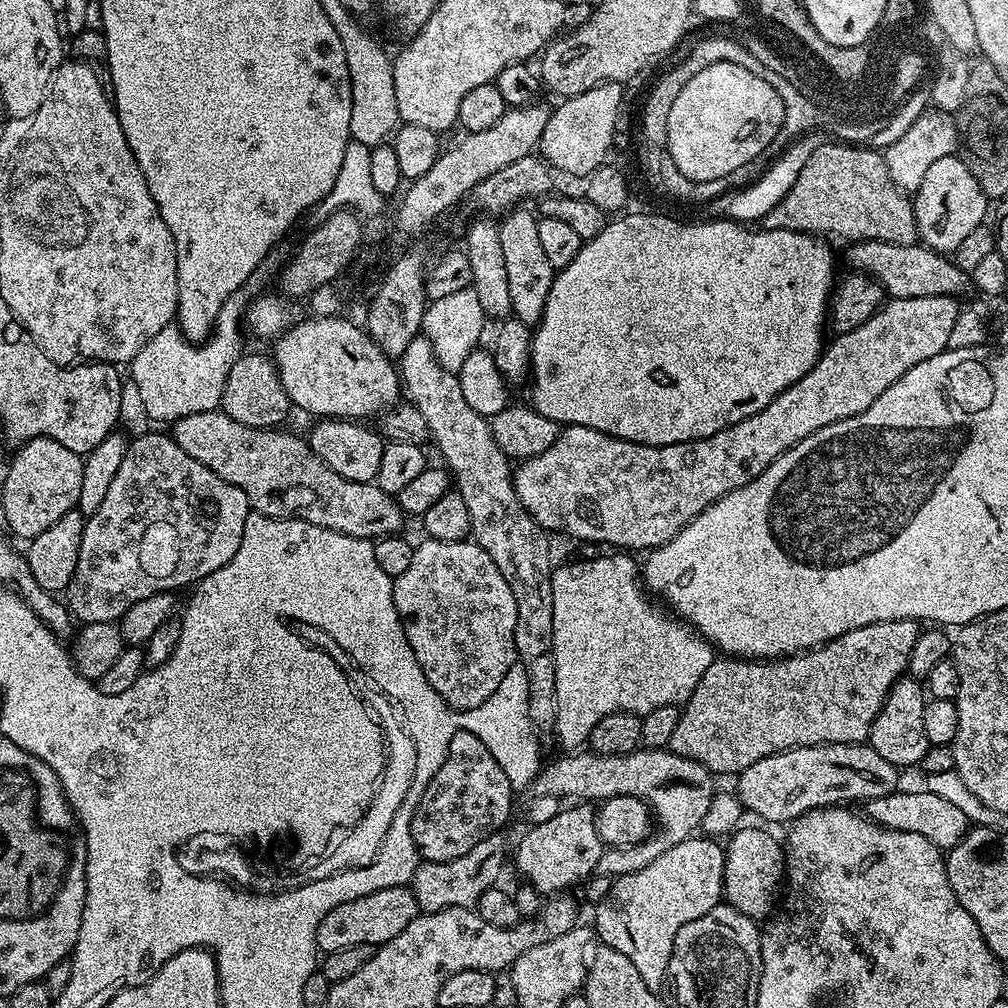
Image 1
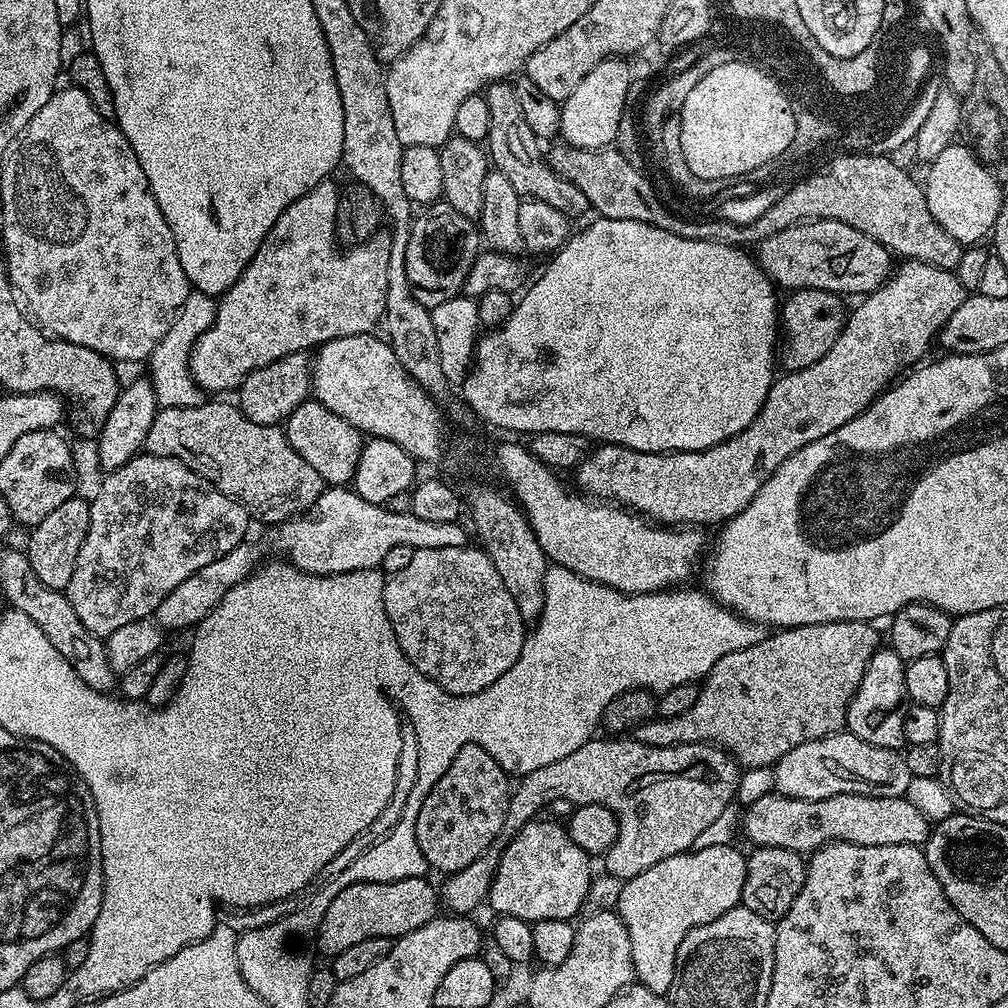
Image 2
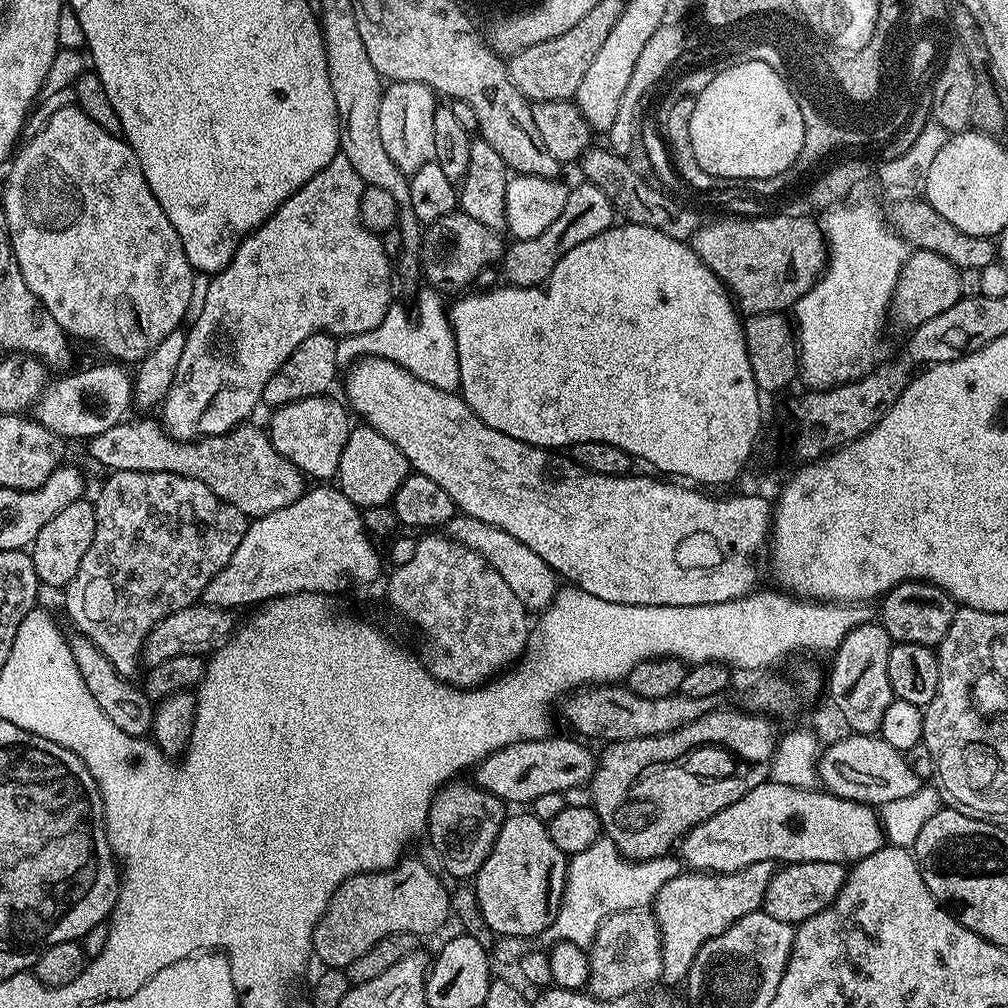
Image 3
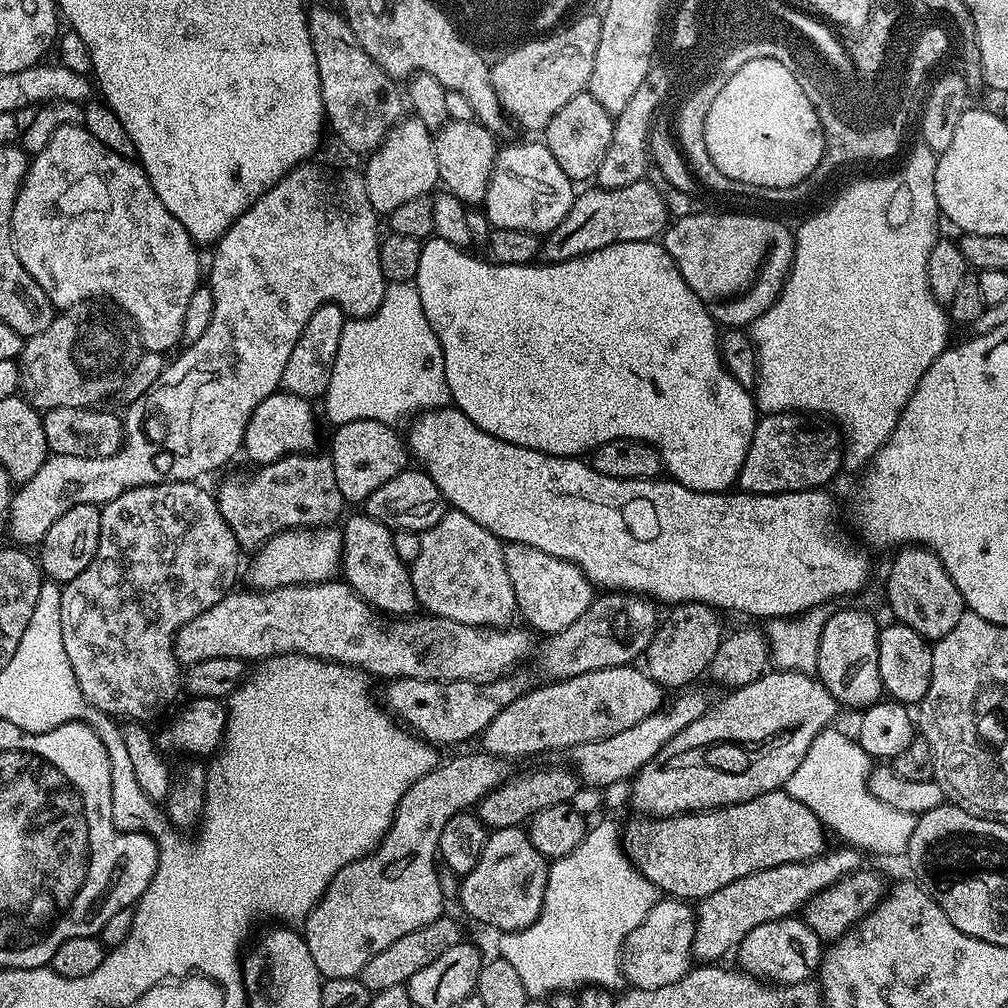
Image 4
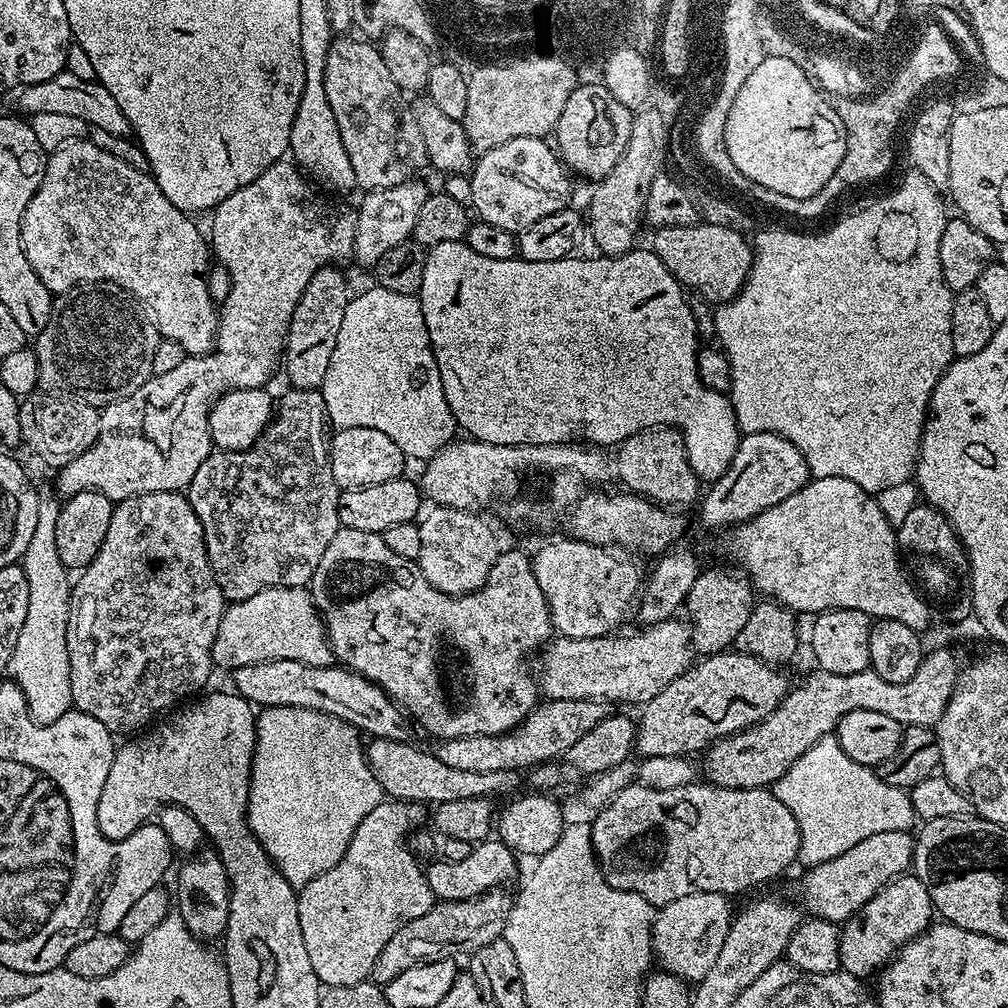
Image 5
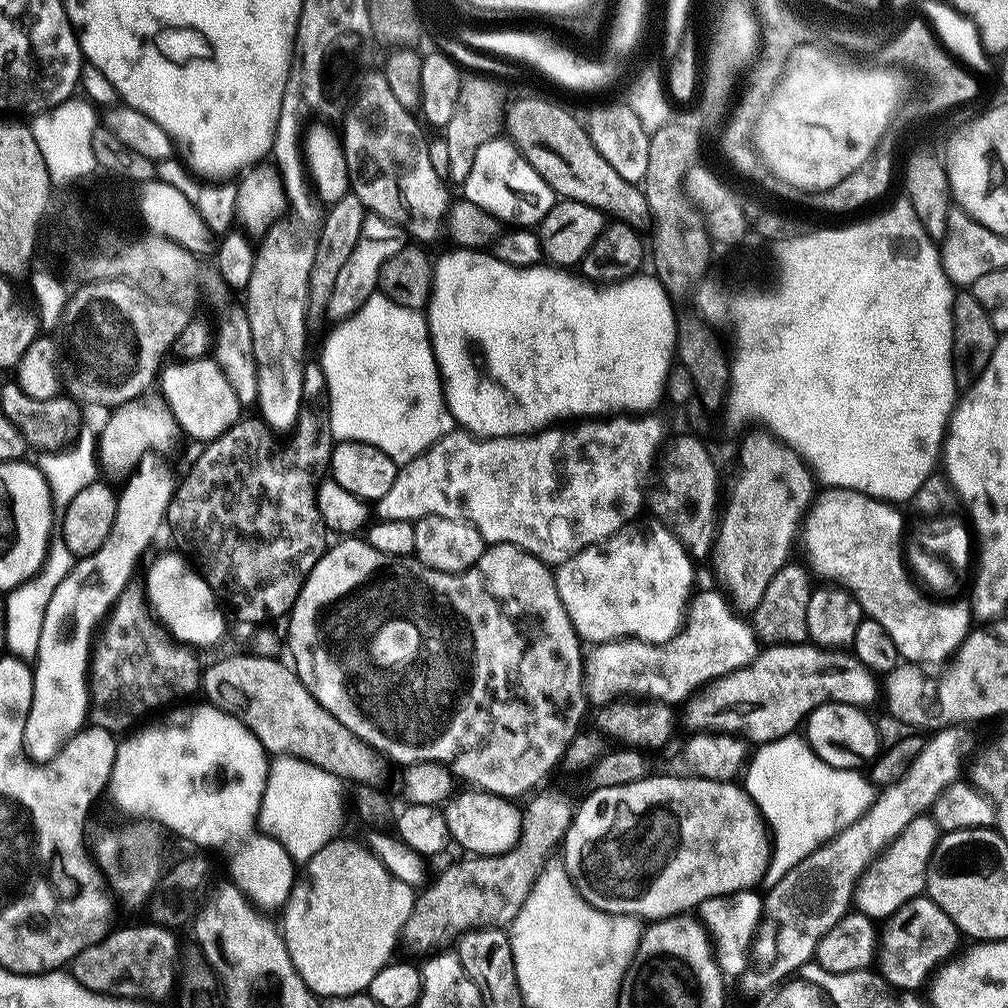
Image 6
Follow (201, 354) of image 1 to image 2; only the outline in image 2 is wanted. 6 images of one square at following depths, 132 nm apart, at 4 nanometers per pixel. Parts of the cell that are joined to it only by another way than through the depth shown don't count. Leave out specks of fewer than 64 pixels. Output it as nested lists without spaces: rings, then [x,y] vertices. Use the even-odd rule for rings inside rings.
[[[191,289],[165,337],[151,352],[148,359],[148,366],[150,366],[148,378],[152,381],[156,402],[160,408],[194,407],[203,402],[203,391],[192,378],[192,372],[189,370],[189,356],[196,345],[197,338],[201,337],[213,324],[216,317],[216,305],[217,301],[213,297],[205,292]]]

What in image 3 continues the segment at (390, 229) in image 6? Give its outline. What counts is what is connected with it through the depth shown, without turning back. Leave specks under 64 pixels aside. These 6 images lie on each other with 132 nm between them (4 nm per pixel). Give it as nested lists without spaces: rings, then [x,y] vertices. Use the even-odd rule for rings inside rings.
[[[392,82],[385,87],[384,97],[378,106],[378,134],[381,135],[382,146],[386,146],[386,154],[390,154],[394,166],[398,166],[406,174],[416,172],[418,166],[433,163],[434,142],[432,141],[432,131],[434,130],[434,114],[437,107],[437,93],[422,82]]]

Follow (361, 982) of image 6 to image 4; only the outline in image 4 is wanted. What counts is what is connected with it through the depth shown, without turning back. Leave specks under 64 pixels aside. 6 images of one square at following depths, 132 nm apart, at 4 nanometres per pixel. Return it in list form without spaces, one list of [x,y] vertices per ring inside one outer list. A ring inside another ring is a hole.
[[[483,750],[468,752],[465,756],[456,756],[453,760],[443,761],[433,772],[428,772],[406,794],[402,794],[402,802],[398,802],[396,816],[388,828],[380,844],[368,856],[355,860],[350,866],[338,870],[330,886],[322,894],[322,898],[314,906],[314,910],[302,921],[302,935],[306,946],[310,946],[310,958],[314,958],[314,966],[318,966],[324,980],[334,978],[359,977],[362,966],[374,958],[374,954],[382,954],[386,946],[398,942],[410,930],[418,930],[418,926],[426,926],[445,915],[446,901],[438,888],[438,877],[435,866],[438,861],[439,838],[446,824],[455,815],[463,813],[479,804],[490,790],[494,790],[509,779],[509,761],[498,756],[489,756]]]

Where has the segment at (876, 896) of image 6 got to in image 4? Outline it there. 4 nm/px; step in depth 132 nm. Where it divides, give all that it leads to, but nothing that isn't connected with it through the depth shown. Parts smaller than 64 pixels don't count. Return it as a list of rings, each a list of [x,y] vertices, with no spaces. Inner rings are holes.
[[[840,846],[837,852],[831,850],[815,856],[813,860],[803,864],[779,864],[766,870],[758,870],[754,874],[746,874],[746,878],[738,878],[730,882],[730,886],[722,886],[722,890],[714,890],[714,894],[704,897],[695,905],[696,933],[692,943],[692,954],[700,962],[720,962],[724,955],[735,953],[742,938],[754,930],[754,926],[762,926],[762,922],[774,922],[799,913],[810,898],[814,898],[822,890],[826,890],[843,876],[861,871],[861,849],[851,846]]]

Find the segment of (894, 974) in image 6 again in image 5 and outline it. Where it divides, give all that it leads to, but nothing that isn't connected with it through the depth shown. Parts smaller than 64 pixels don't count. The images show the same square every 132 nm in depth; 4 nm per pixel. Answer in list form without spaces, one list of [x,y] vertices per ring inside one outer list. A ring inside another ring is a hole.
[[[915,874],[897,876],[849,920],[843,921],[839,929],[840,968],[861,978],[867,978],[871,972],[879,973],[907,940],[926,931],[933,920],[934,909],[928,887]]]

